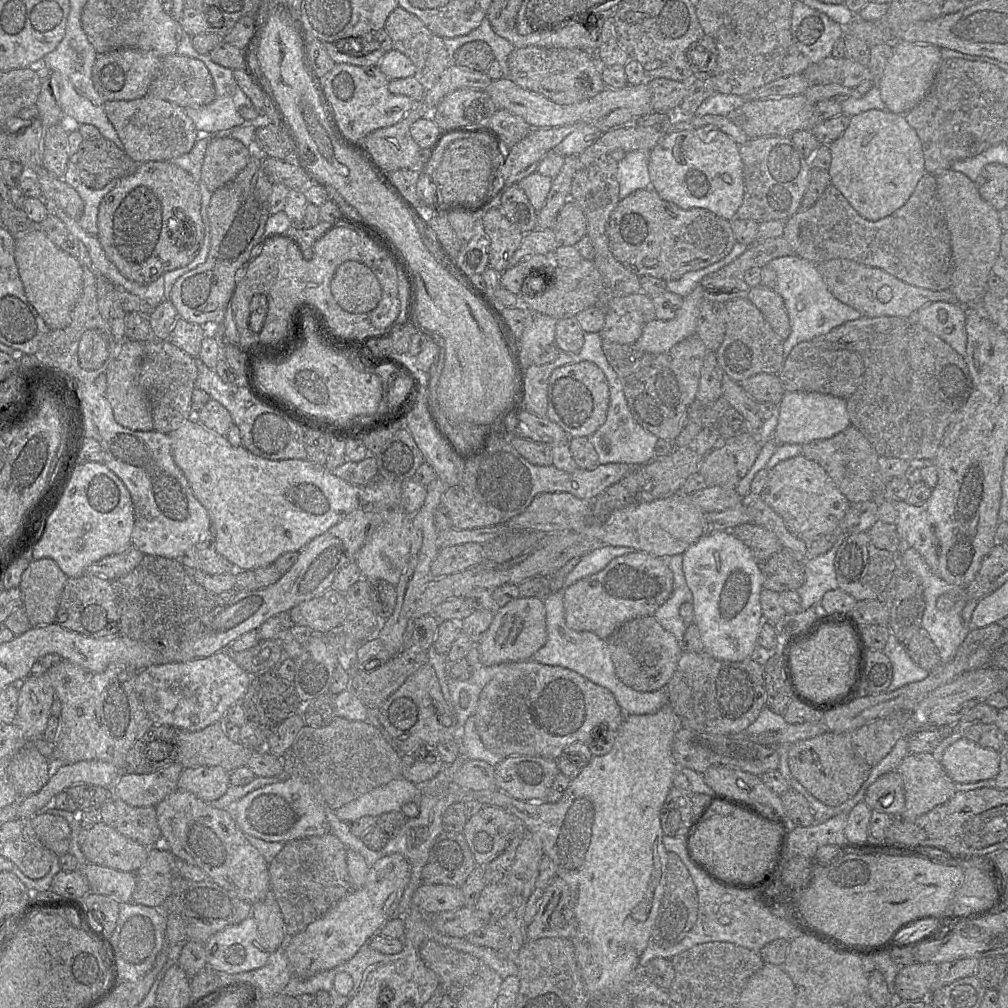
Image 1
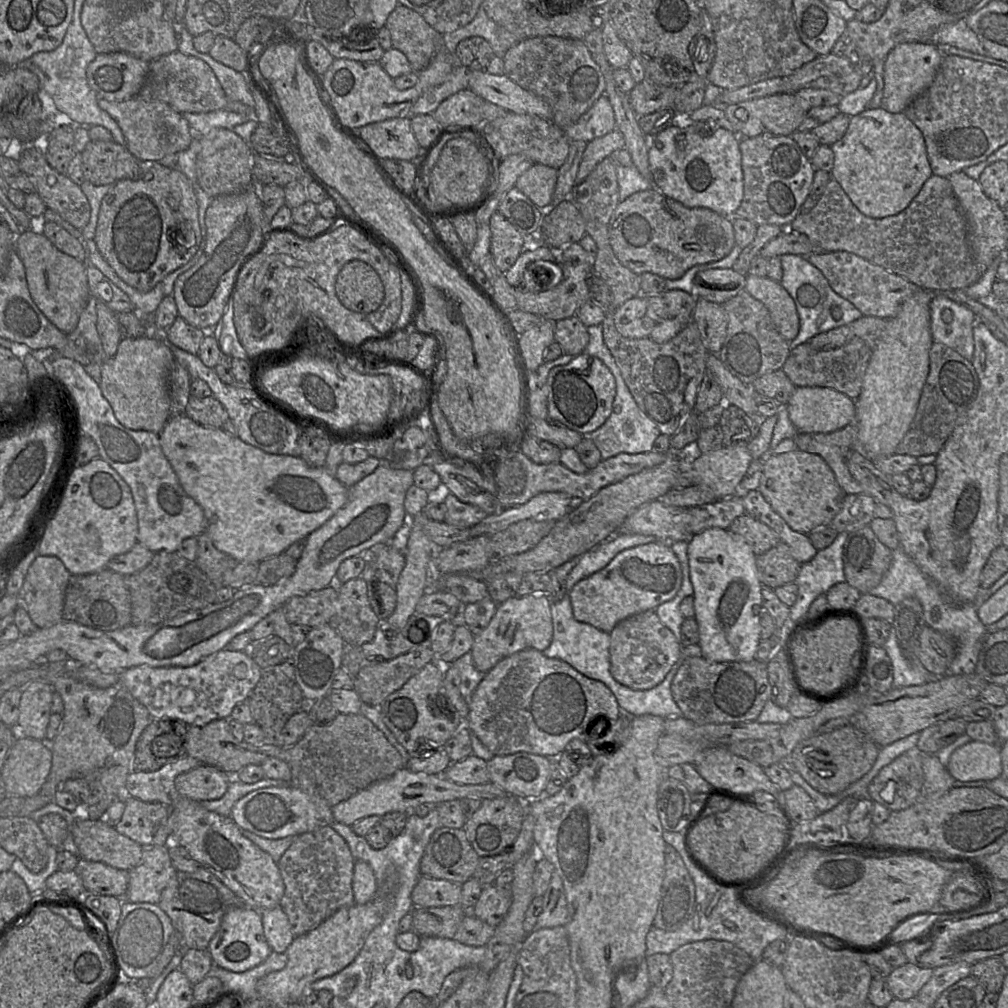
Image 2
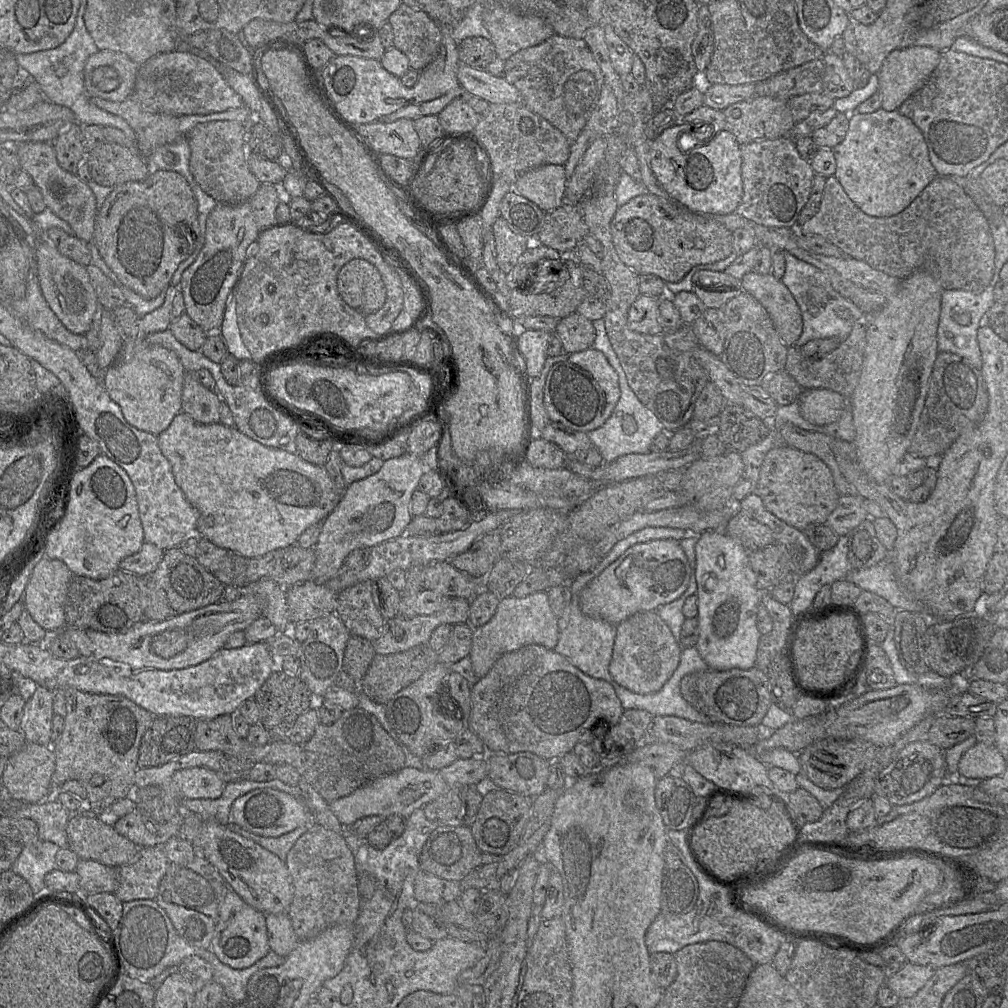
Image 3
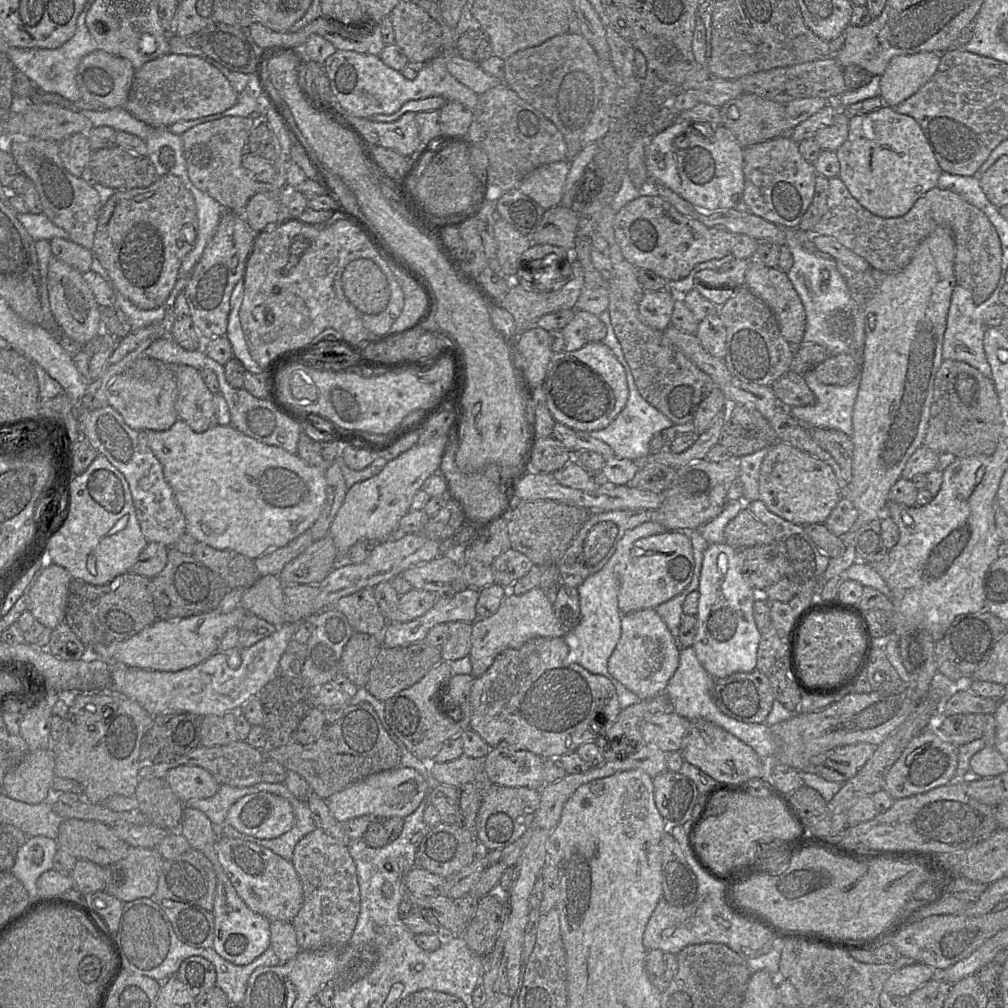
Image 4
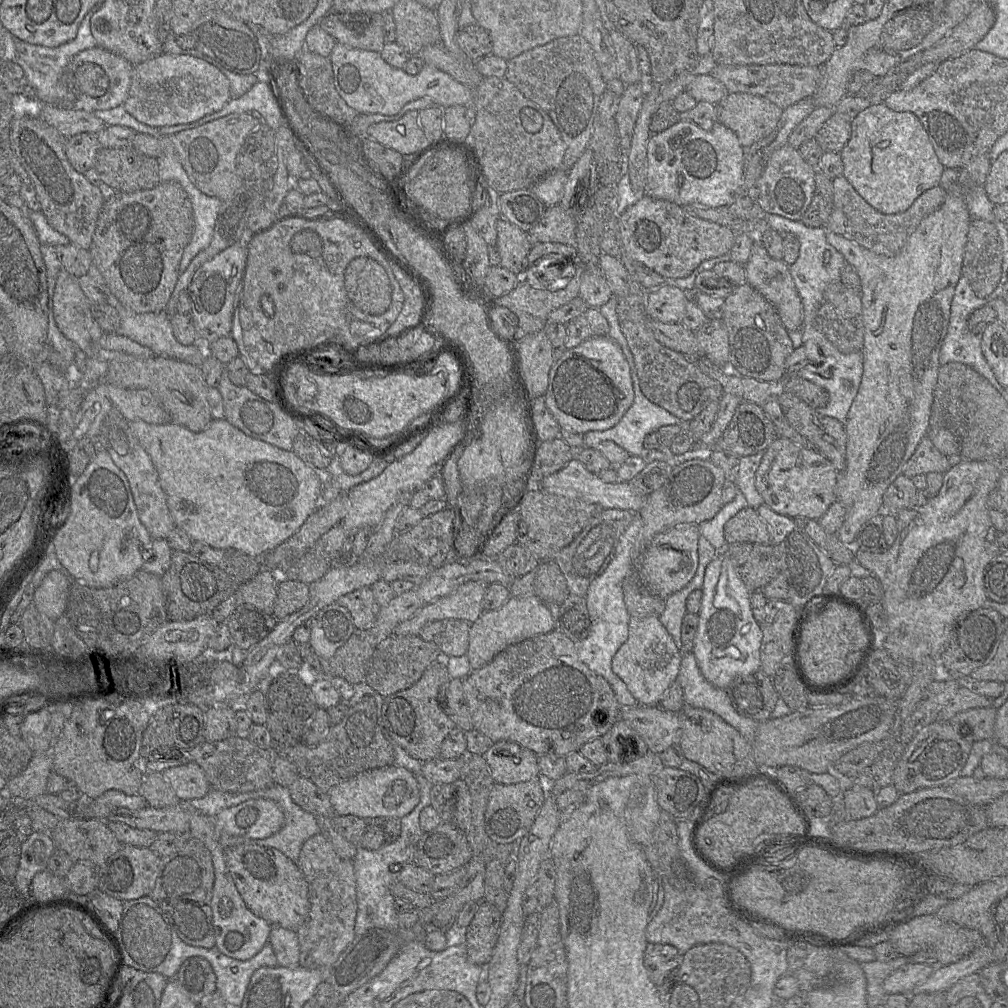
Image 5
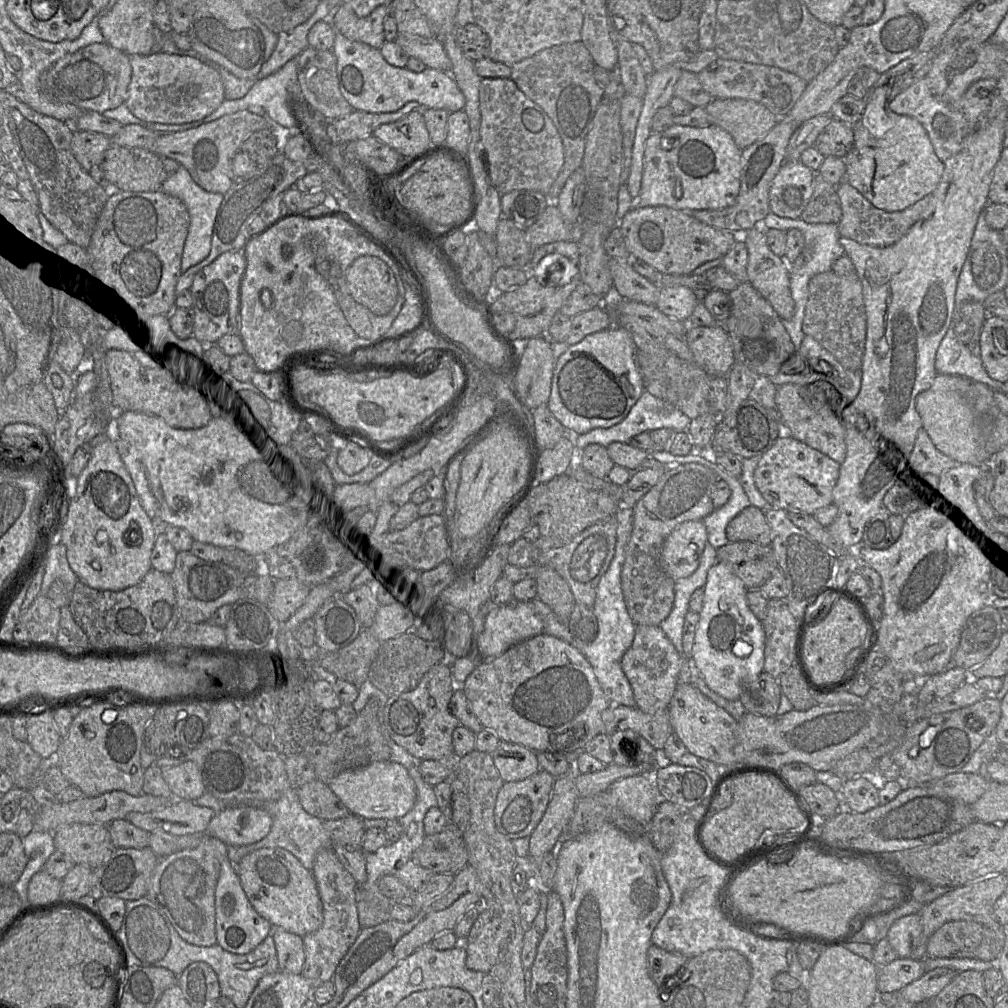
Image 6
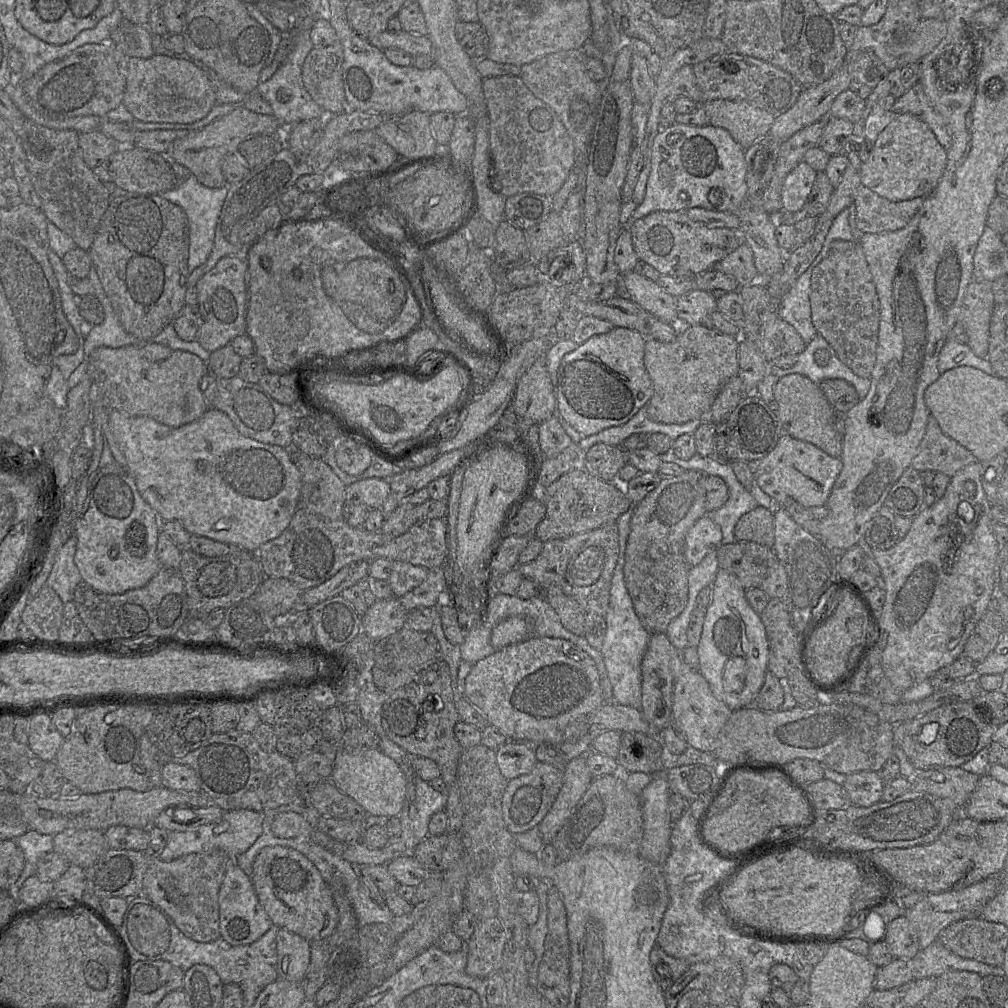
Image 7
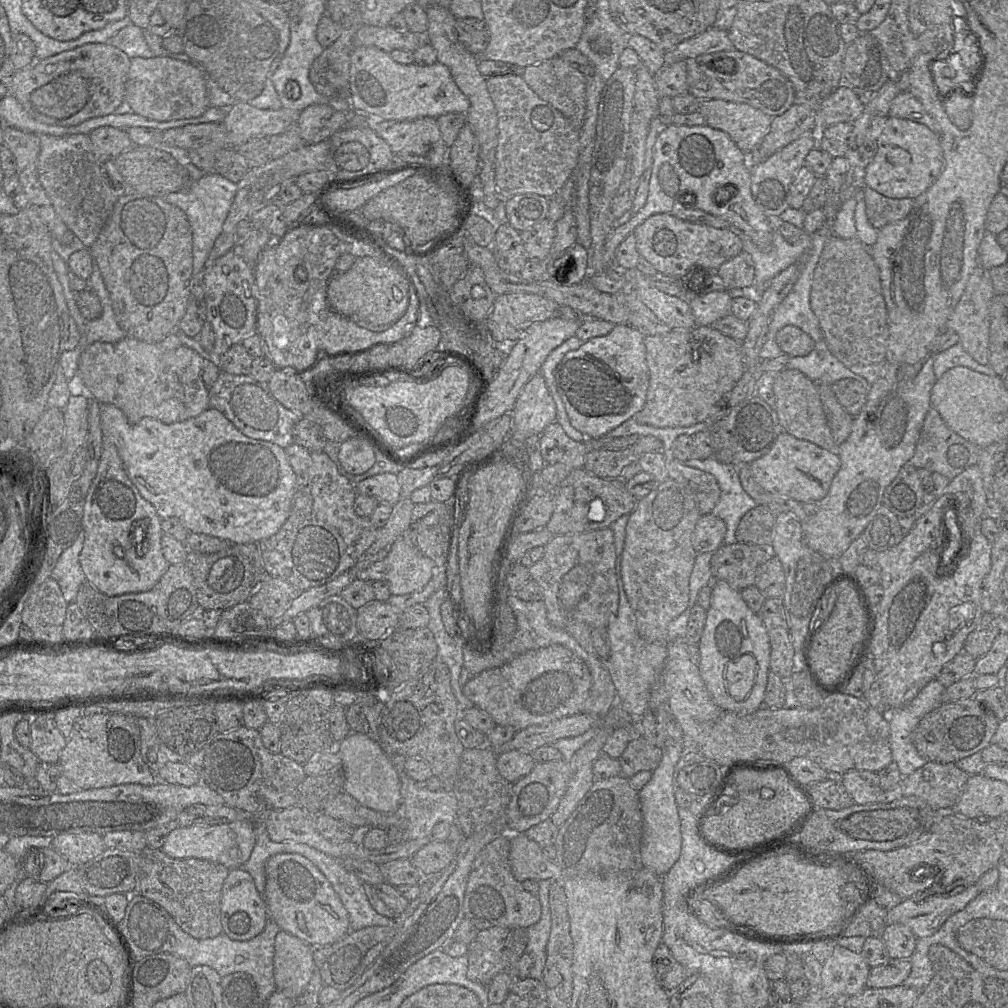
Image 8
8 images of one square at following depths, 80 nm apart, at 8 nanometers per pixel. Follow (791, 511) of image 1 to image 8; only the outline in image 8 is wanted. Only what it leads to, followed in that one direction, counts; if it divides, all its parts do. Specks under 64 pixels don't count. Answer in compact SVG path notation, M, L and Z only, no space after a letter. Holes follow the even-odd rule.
M782 431L765 455L749 464L755 481L768 493L799 502L819 502L826 496L841 466L837 451L826 450L813 442Z

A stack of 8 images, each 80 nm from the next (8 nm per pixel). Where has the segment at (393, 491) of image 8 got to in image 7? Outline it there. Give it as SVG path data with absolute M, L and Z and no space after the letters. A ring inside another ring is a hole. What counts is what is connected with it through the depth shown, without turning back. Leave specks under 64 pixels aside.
M363 479L346 486L345 505L366 505L369 509L381 509L389 492L389 479Z

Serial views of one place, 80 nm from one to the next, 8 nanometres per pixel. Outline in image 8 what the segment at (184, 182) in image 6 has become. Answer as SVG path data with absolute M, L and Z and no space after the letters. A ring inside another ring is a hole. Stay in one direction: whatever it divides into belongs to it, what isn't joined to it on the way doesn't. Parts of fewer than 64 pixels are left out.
M217 173L204 174L202 178L192 184L189 190L174 192L164 198L168 203L179 207L186 214L190 223L192 229L193 279L197 275L203 275L204 278L205 262L222 230L236 193L236 187L237 184Z

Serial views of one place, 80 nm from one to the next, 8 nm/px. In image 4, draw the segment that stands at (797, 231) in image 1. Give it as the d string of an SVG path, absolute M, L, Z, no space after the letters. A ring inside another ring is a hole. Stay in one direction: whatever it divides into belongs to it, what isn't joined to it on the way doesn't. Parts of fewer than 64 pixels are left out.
M837 176L829 179L827 210L810 235L826 235L863 257L871 268L884 273L904 269L920 243L937 227L948 227L955 240L954 275L957 285L968 289L976 303L994 292L1002 270L1002 246L994 225L983 211L961 195L938 186L927 191L903 216L883 218L864 208Z

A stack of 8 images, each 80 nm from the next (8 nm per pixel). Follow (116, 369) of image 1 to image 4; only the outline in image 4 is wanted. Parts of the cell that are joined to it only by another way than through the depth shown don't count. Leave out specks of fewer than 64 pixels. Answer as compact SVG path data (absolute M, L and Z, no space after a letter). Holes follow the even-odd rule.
M164 370L154 381L138 380L125 373L115 376L108 385L108 405L118 411L125 423L137 431L166 431L177 420L175 402L177 382L171 370Z

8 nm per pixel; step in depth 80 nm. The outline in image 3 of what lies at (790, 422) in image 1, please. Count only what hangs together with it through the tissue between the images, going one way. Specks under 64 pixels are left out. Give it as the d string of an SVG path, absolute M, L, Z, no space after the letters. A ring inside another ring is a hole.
M827 388L803 390L798 399L801 416L817 426L837 421L848 405L848 398Z

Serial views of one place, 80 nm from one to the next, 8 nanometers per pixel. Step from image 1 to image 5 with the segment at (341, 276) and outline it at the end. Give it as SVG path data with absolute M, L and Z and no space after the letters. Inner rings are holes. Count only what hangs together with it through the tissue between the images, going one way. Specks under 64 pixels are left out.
M369 257L353 259L344 274L352 304L367 314L383 314L392 302L392 286L384 268Z

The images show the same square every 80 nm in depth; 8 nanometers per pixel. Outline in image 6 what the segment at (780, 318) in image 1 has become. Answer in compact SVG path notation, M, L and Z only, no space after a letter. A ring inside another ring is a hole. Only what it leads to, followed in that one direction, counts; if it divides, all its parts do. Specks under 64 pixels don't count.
M755 226L741 235L748 248L747 278L759 293L770 302L783 320L792 318L795 303L790 290L791 269L784 257L776 255L769 247L765 228Z

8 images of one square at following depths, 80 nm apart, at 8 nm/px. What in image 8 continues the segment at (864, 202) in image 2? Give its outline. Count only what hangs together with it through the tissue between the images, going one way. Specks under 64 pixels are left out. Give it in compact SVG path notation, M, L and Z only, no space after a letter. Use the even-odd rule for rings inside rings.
M877 116L870 122L867 138L876 142L877 150L866 167L865 186L888 198L915 199L935 182L944 168L939 136L922 123Z

